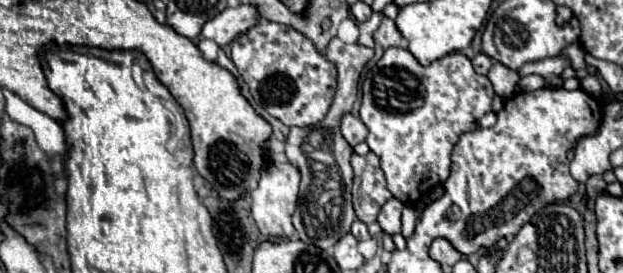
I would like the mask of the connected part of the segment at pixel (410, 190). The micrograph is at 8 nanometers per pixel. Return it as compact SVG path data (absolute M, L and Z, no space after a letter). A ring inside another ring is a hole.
M389 48L367 74L361 90L363 98L359 116L369 130L367 144L381 158L389 192L405 204L421 200L429 188L433 190L447 180L451 168L451 150L457 144L459 134L475 128L475 122L491 110L491 98L495 96L489 78L477 74L465 54L453 52L437 62L431 62L429 66L421 66L417 58L403 48Z

